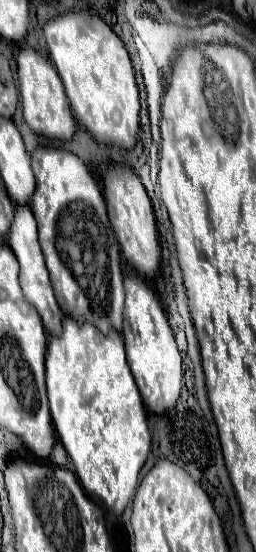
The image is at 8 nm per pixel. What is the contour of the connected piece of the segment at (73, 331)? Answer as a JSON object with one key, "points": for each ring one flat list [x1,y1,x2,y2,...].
{"points":[[66,316,62,322,62,332,58,336,50,334,48,338,46,388,54,426,76,466,80,484,90,496,100,498,108,506,108,510,122,514,136,494,138,476,148,458,152,436,148,430,146,408,142,404,132,372,128,370,124,340,120,332,116,332,116,338,110,338,90,322,76,322,76,318]]}

